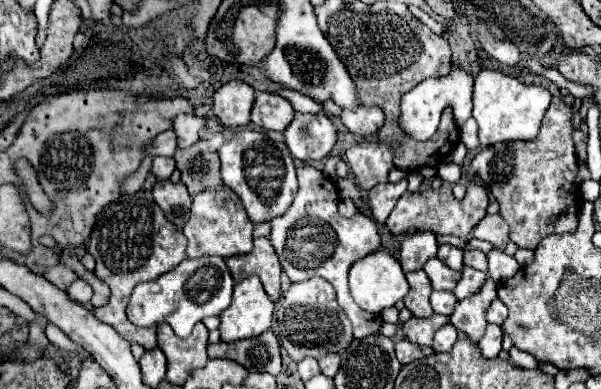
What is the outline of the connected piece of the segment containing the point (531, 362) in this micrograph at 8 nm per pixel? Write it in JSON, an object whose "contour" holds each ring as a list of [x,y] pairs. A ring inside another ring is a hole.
{"contour":[[[512,346],[508,354],[510,354],[512,362],[516,366],[520,366],[520,368],[538,368],[538,360],[532,354],[528,354],[528,352],[524,352],[524,350],[516,348],[516,346]]]}

